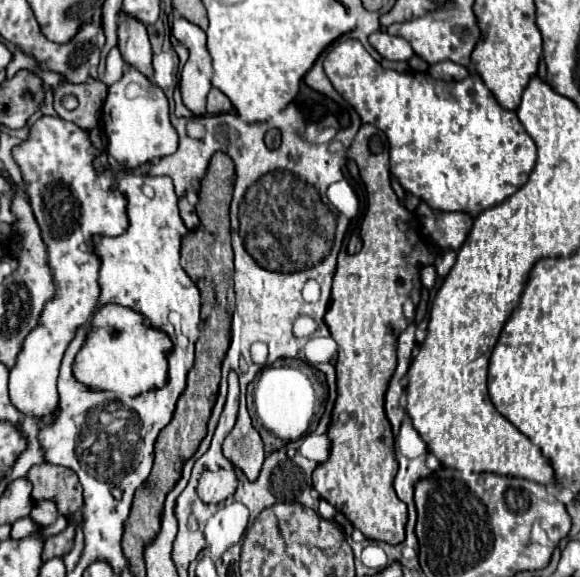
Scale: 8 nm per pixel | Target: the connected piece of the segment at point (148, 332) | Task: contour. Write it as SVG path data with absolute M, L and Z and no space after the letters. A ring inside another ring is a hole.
M103 304L91 316L87 340L75 356L73 376L93 392L117 390L125 396L141 396L167 384L167 356L171 348L173 344L167 332L151 328L141 312L119 304Z

